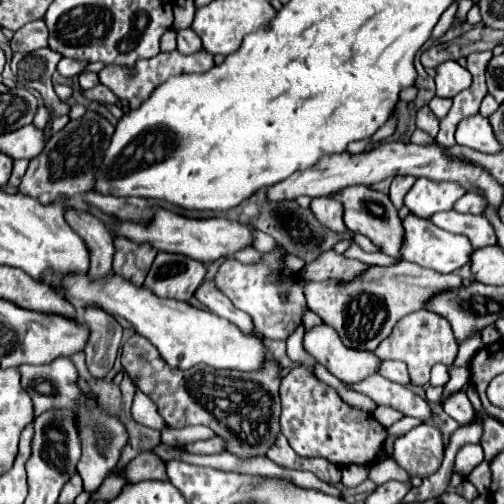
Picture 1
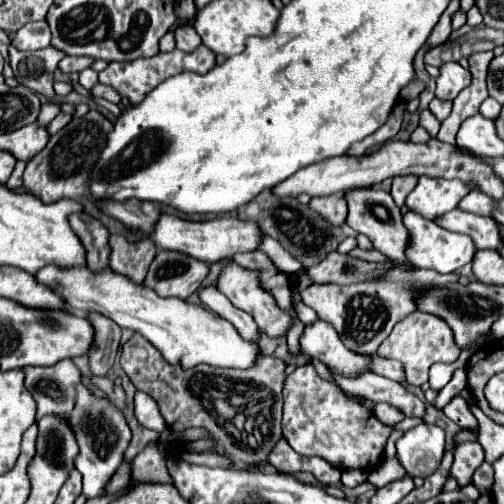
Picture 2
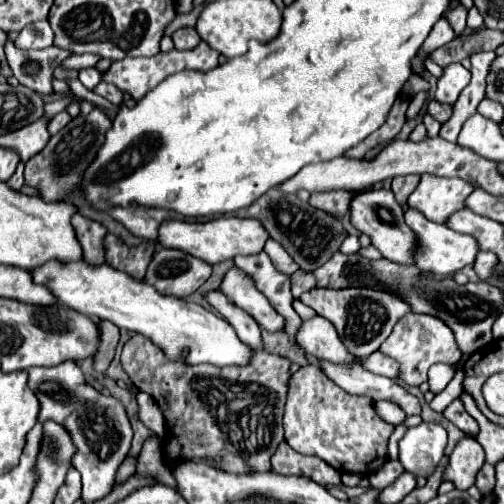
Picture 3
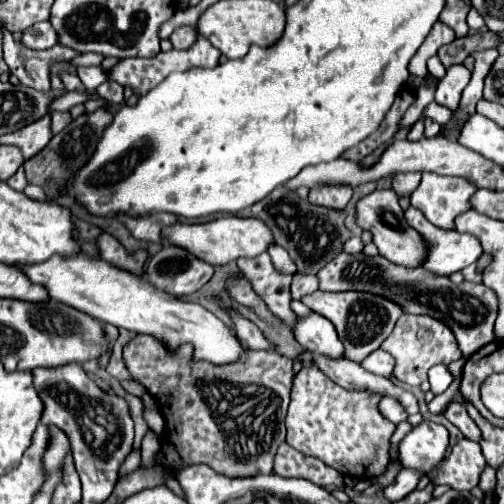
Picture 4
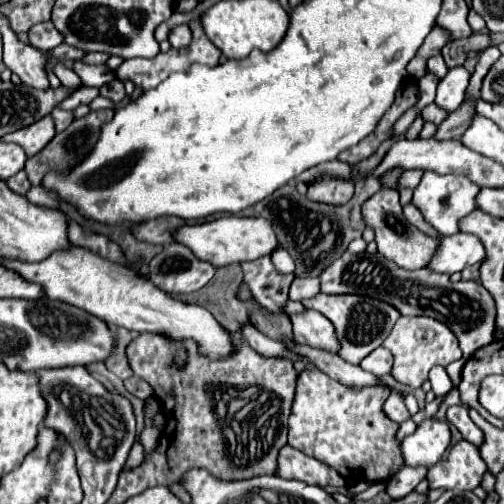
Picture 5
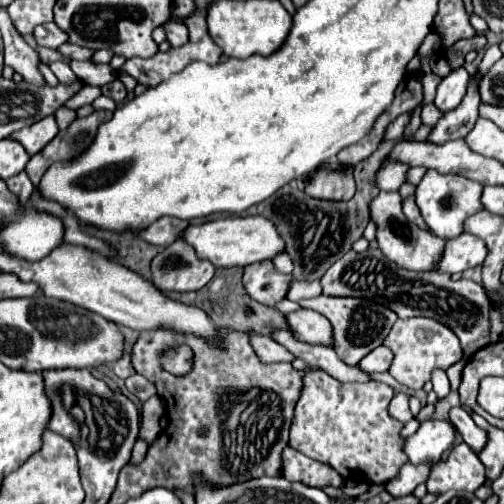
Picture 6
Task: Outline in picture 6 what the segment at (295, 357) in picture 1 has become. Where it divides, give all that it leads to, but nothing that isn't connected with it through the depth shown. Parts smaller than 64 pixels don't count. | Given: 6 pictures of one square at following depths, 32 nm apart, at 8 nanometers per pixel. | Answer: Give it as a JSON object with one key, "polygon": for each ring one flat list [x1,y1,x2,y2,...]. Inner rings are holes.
{"polygon":[[256,262,244,266,244,288,250,298,256,302,274,308,288,294,288,286,292,282,292,274,280,274,276,268,272,270,272,262]]}

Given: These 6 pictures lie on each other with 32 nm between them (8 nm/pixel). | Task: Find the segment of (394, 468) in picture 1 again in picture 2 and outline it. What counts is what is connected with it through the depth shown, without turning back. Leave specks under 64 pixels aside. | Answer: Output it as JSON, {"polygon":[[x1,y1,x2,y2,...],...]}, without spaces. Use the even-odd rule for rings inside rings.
{"polygon":[[384,454,384,460,382,460,376,468,372,468,372,470,368,472,368,480,370,480,376,488,382,488,384,484,394,482,394,480,402,480,404,476,406,476,406,472,404,472,404,468,398,464,396,456,386,456,386,454]]}

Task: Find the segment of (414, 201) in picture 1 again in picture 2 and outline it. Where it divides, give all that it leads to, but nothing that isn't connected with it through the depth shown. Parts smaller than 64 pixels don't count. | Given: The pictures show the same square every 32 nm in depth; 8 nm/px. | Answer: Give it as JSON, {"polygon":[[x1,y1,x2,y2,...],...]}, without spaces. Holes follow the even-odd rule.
{"polygon":[[420,176,416,188,406,198,406,206,428,220,434,220,436,216,454,210,468,192,470,188,460,184,460,180,432,180]]}

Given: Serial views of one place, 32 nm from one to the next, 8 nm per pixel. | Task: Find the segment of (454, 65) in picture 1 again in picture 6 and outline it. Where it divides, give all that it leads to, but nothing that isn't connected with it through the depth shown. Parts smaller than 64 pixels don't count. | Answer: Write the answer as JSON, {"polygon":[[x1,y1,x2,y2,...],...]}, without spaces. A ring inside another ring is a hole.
{"polygon":[[464,68,452,70,452,72,438,84,438,92,436,92,434,104,436,104,442,112,450,112,450,110,458,108,458,104,462,102,464,94,466,94,468,80,470,80,470,74,468,74]]}

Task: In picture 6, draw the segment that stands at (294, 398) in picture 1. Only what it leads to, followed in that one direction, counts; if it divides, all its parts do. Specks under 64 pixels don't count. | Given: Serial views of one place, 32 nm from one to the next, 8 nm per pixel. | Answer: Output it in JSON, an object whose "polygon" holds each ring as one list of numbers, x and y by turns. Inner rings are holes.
{"polygon":[[308,370,302,378,300,398,290,426,290,446,318,462,332,466,344,480,384,484,406,464,402,452,402,422,390,418,386,406,394,390,388,384,340,384,320,370]]}

